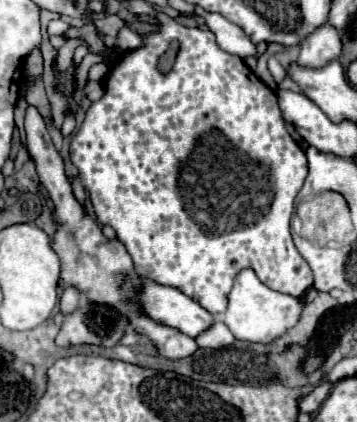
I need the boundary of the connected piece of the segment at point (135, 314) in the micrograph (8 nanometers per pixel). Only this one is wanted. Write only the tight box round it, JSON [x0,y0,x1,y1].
[26,106,198,360]

